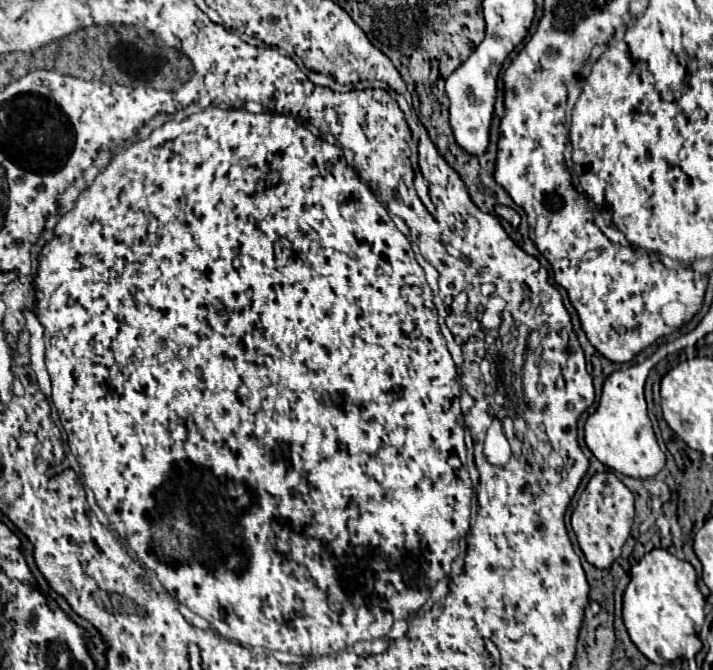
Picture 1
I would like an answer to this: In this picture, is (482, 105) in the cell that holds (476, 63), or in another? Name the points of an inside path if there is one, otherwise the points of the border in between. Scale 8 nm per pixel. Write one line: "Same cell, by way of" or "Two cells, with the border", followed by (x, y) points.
Same cell, by way of (481, 87)

